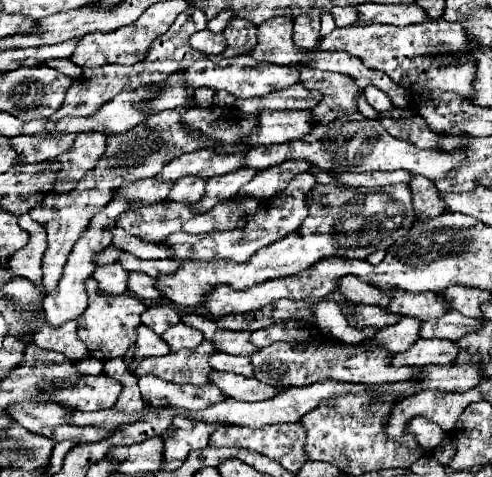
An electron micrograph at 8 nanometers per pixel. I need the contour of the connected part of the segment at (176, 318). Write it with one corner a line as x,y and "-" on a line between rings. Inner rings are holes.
156,305
144,311
142,323
148,325
156,335
162,335
168,327
172,327
174,323
180,323
180,315
168,305

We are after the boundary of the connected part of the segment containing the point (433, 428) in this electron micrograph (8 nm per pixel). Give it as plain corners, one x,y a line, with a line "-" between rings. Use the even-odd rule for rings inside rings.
416,415
408,421
408,431
416,435
416,441
422,449
426,451
432,451
436,449
444,437
446,437
446,431
440,429
440,425
436,425
432,419
424,417
424,415

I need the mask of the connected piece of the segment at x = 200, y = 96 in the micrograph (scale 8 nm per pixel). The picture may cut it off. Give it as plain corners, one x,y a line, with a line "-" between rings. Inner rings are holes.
200,87
194,93
194,101
198,107
210,107
212,99
214,99
214,91
210,87

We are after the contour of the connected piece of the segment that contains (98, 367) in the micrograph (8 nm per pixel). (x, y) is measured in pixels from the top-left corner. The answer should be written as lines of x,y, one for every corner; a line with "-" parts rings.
96,357
82,359
82,363
76,363
76,365
80,367
80,373
84,373
84,375
100,375
104,369
104,363

